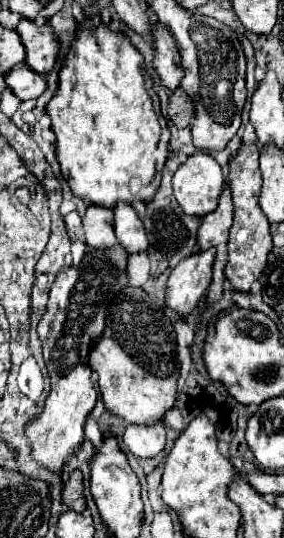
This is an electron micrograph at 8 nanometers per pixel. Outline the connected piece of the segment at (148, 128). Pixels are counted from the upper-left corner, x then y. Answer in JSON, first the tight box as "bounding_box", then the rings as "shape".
{"bounding_box":[46,26,160,254],"shape":[[[80,26],[66,64],[60,70],[58,92],[46,106],[46,112],[52,118],[52,130],[56,134],[56,158],[62,168],[62,178],[78,198],[84,198],[88,204],[114,210],[114,232],[128,254],[148,252],[150,248],[142,220],[136,216],[132,206],[124,206],[124,202],[132,204],[134,200],[150,202],[156,192],[150,184],[156,174],[154,152],[160,142],[160,118],[152,106],[148,84],[152,82],[144,72],[144,58],[124,34],[114,34],[108,26],[98,26],[96,30],[86,30]]]}

